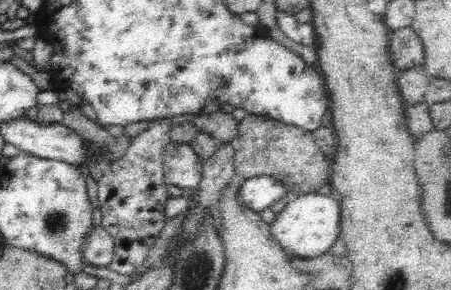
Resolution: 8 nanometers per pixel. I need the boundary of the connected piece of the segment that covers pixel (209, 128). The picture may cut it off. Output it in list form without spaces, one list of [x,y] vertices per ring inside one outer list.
[[[211,113],[211,115],[195,114],[193,124],[198,131],[204,131],[221,142],[237,141],[239,123],[233,118],[231,113]]]

